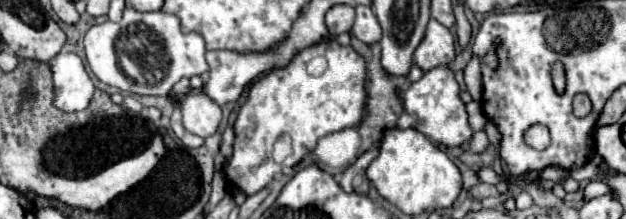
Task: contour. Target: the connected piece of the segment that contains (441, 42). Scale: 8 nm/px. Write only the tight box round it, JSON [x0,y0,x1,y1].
[414,19,454,71]

